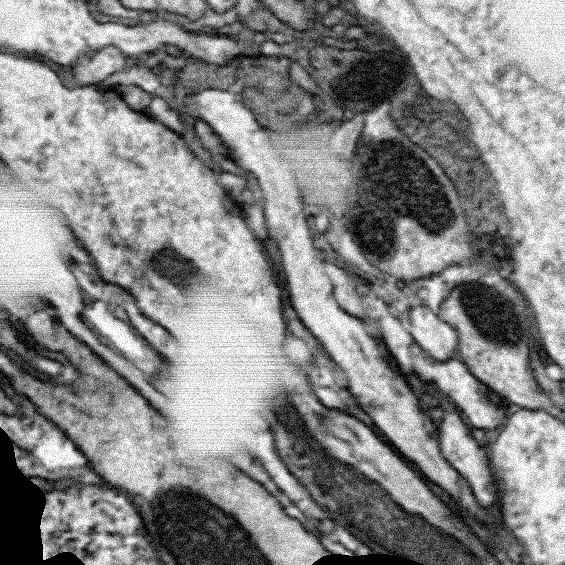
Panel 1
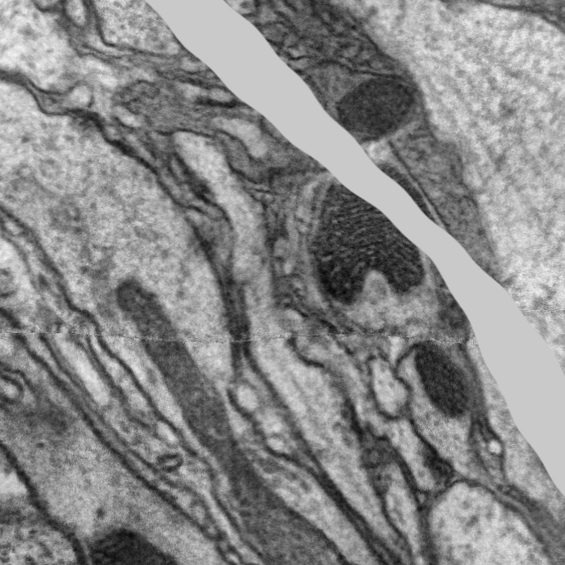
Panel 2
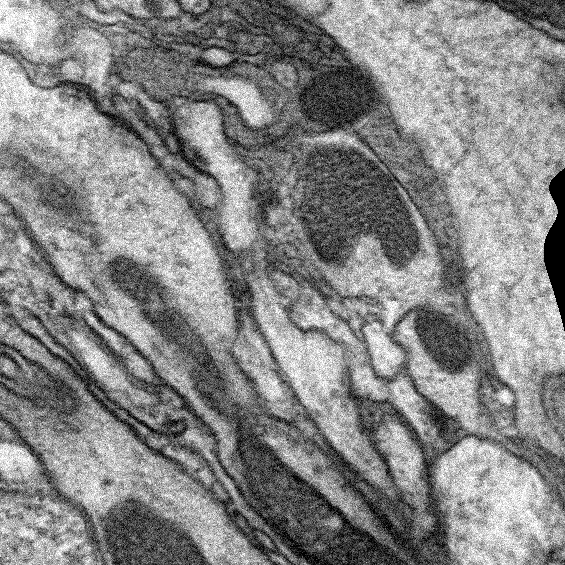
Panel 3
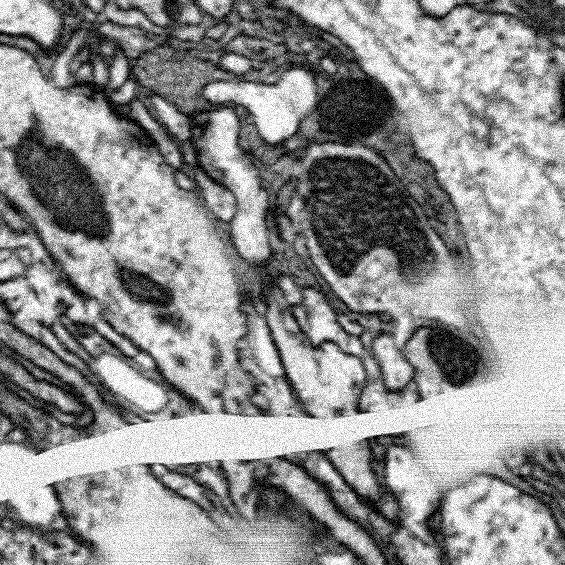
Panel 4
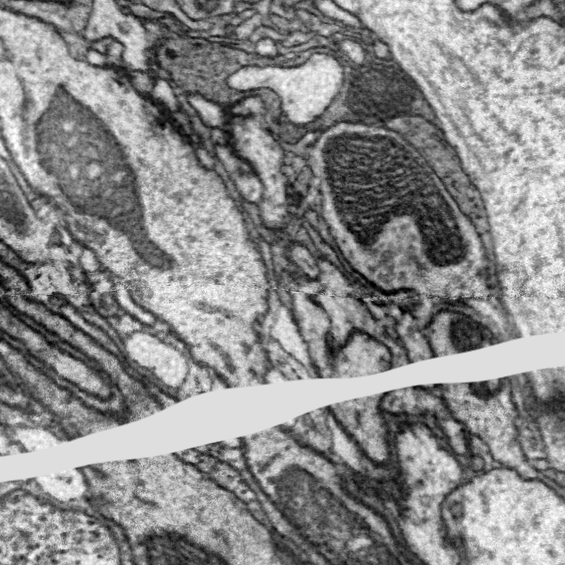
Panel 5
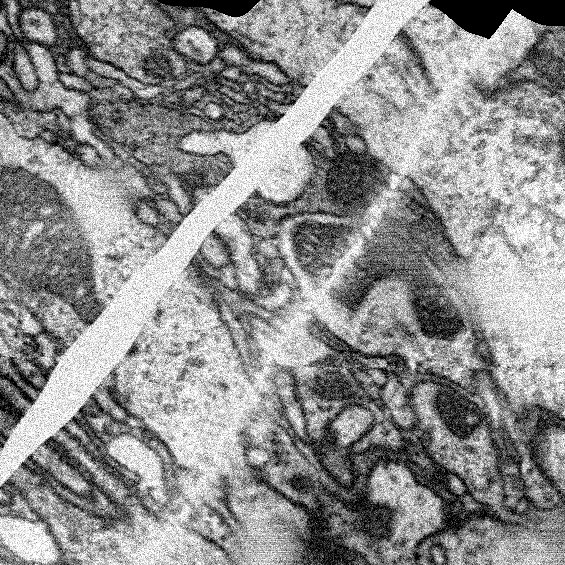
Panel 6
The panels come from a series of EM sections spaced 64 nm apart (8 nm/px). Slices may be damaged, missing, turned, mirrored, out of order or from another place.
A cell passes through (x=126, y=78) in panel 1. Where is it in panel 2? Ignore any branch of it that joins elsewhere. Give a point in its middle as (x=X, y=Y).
(x=130, y=119)

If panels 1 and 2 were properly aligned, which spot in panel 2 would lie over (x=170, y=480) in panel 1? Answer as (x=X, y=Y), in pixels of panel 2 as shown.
(x=110, y=517)

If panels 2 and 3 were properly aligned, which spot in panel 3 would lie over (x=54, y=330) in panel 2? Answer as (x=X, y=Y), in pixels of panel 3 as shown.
(x=46, y=307)

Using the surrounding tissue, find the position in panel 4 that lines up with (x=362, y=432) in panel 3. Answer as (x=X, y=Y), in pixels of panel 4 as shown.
(x=375, y=468)

